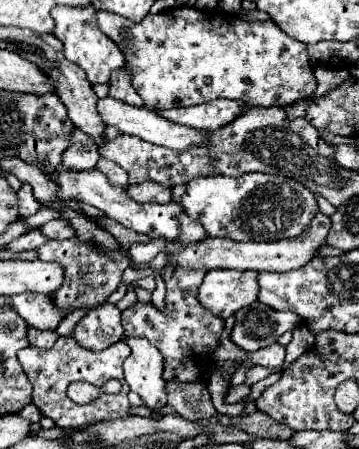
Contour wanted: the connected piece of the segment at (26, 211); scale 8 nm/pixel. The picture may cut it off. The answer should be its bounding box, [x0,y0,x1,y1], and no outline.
[16,184,40,216]

